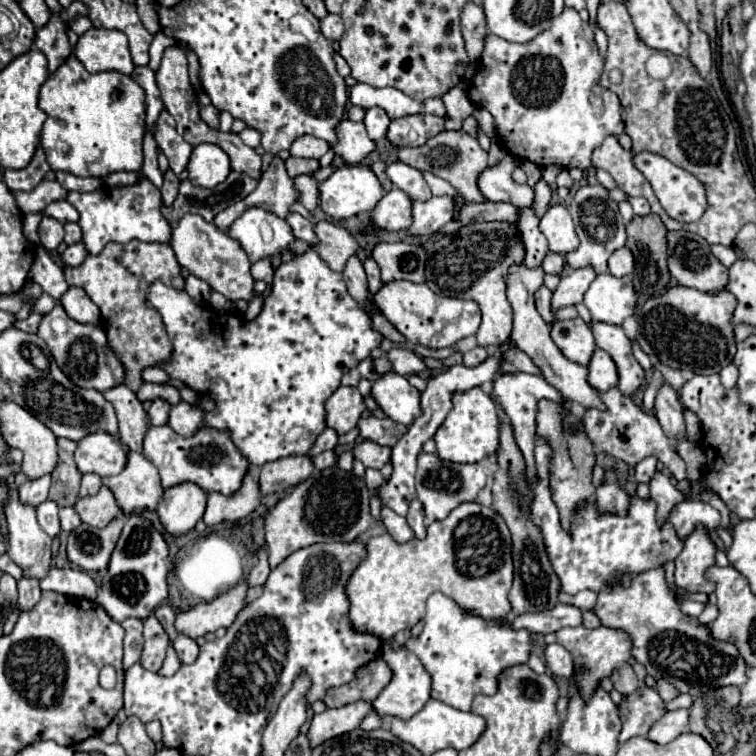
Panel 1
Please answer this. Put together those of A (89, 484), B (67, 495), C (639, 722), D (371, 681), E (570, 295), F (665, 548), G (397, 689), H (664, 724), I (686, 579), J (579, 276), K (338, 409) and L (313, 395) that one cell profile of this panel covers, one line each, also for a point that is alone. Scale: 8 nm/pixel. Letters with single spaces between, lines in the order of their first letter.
A
B
C
D
E J
F
G
H
I
K
L

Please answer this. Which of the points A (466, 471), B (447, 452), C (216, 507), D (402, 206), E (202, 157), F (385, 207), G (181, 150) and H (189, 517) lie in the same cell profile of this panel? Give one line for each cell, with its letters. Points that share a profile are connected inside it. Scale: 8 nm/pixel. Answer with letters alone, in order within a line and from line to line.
A
B
C
D F
E
G
H

